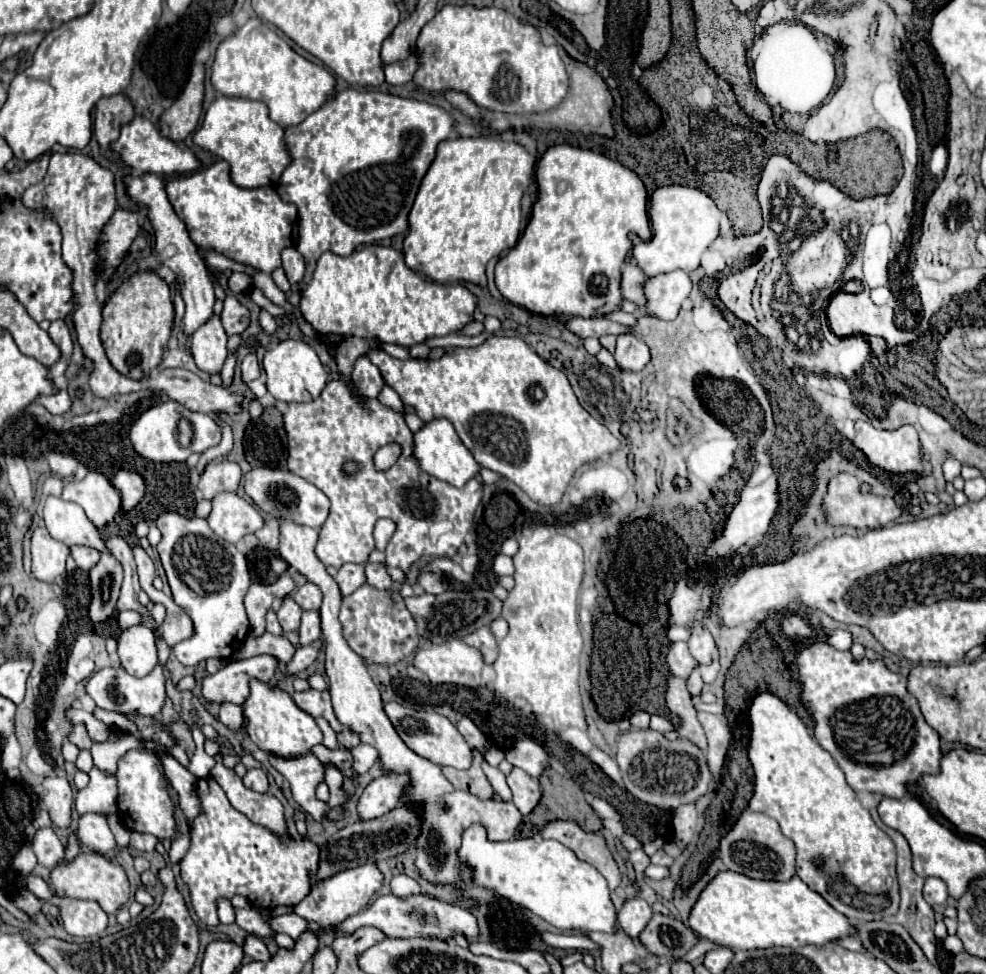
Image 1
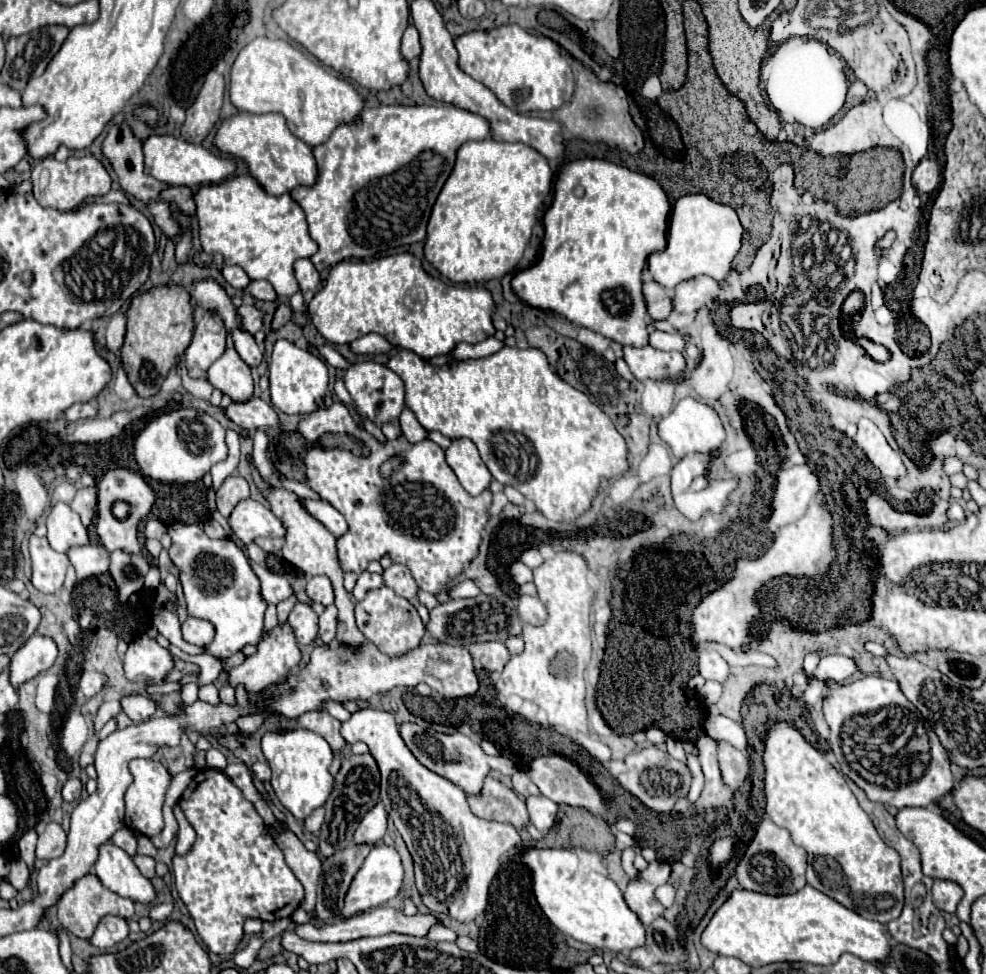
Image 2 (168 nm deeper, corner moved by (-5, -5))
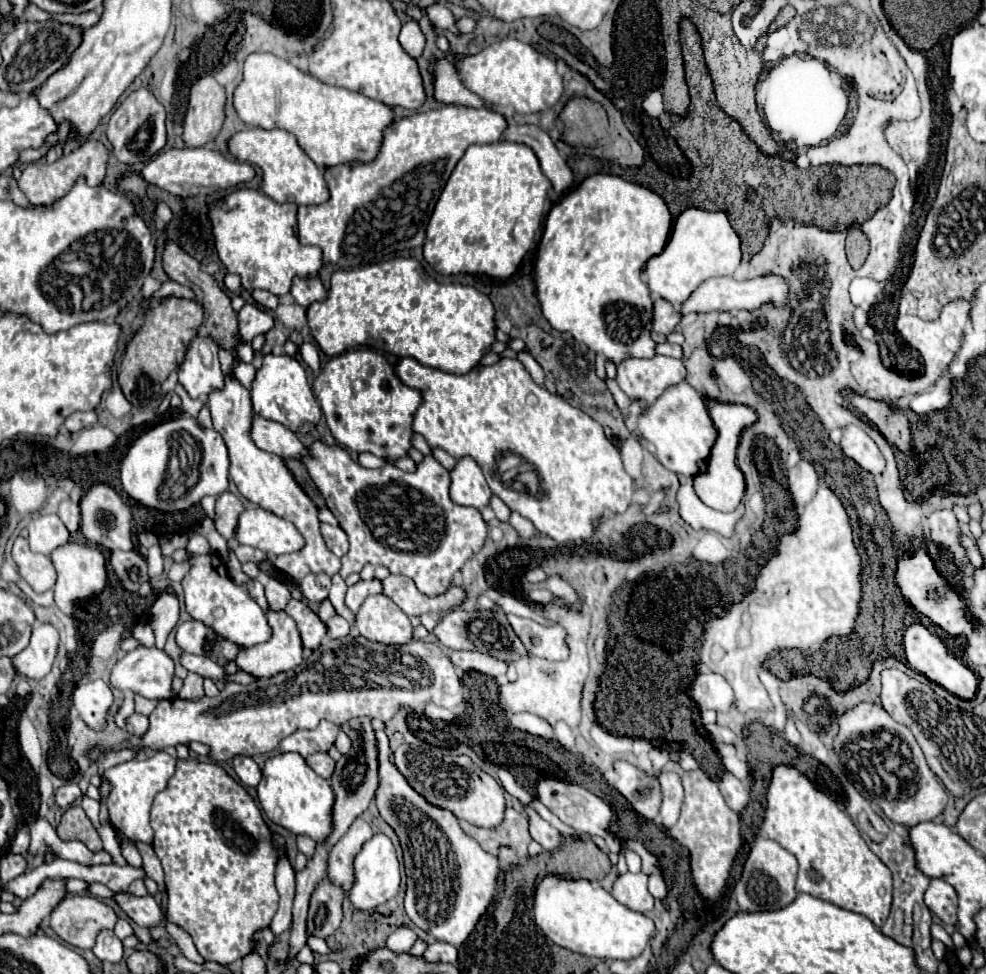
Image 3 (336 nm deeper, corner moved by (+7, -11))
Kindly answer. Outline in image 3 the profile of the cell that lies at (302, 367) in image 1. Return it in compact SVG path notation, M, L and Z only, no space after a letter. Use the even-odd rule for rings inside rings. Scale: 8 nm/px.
M287 354L263 356L263 366L257 370L257 376L251 388L251 398L253 398L255 414L267 420L275 420L293 432L309 432L319 422L319 416L321 416L321 408L313 396L305 368L299 364L299 360Z

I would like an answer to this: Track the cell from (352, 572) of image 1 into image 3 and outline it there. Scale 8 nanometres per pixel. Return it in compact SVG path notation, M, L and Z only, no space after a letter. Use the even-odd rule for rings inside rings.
M361 580L361 582L353 584L353 586L349 586L345 604L347 604L353 612L357 612L359 606L363 604L363 600L365 600L367 596L371 596L371 594L379 594L381 590L383 590L383 586L381 586L379 580Z

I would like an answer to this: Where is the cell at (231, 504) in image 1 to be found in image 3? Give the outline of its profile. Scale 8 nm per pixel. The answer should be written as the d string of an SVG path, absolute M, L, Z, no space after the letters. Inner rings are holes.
M249 508L239 514L235 540L259 548L269 556L289 554L303 548L303 538L297 528L263 508Z

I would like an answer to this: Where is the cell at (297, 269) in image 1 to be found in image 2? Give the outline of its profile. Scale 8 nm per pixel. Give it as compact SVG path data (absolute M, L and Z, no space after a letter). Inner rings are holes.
M299 260L295 262L295 276L299 282L301 292L317 292L321 286L321 276L319 270L313 266L311 260Z

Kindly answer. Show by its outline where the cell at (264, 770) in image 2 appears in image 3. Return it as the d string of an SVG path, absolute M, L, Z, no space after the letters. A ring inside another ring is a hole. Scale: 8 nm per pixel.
M237 756L233 760L233 770L237 772L241 784L245 784L245 786L257 786L261 780L261 768L253 762L253 758Z

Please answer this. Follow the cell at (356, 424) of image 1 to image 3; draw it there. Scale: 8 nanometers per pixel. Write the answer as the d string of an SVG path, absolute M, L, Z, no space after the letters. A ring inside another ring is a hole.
M315 440L307 448L307 456L301 458L313 484L327 502L327 508L339 520L339 526L349 536L349 552L341 556L341 578L347 578L351 572L361 572L365 564L385 566L391 574L407 576L415 582L417 590L425 596L439 596L451 586L453 574L463 568L463 564L481 550L487 536L487 524L481 518L481 512L471 506L459 506L449 498L449 472L433 458L425 456L415 472L403 472L397 466L383 466L379 470L363 468L343 446L329 446L321 440Z

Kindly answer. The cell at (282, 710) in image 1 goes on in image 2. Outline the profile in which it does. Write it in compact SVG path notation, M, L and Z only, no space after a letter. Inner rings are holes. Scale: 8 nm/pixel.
M291 730L291 732L267 732L261 740L263 746L263 754L273 770L271 776L271 786L279 798L279 802L295 816L297 822L303 822L315 808L323 806L333 790L333 776L329 774L329 764L333 758L331 748L327 746L327 742L323 742L323 738L319 738L319 734L311 734L311 730Z

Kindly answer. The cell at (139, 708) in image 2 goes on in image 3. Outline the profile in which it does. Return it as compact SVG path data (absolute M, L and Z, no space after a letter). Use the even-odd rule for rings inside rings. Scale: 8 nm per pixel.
M133 714L133 716L129 716L127 718L127 730L131 732L131 734L135 734L135 736L143 736L145 734L145 730L147 730L147 726L149 726L149 720L147 720L147 716L143 716L143 714Z

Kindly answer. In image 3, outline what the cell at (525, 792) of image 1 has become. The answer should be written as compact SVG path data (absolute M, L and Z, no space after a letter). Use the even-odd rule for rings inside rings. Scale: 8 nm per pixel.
M525 806L525 812L529 816L529 832L531 838L537 840L545 850L555 850L561 844L561 834L557 828L553 828L549 822L545 822L535 810Z

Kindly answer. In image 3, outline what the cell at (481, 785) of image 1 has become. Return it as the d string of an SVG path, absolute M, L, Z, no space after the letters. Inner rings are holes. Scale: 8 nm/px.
M507 808L503 824L499 824L499 828L475 828L465 820L461 820L459 824L489 854L499 858L501 872L505 872L509 865L517 864L527 858L527 846L531 842L531 836L527 830L527 816L523 816L521 812Z

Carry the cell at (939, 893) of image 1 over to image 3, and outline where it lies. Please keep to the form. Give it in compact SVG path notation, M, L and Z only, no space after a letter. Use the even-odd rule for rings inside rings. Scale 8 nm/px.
M933 878L925 892L927 908L939 916L945 924L957 924L957 894L951 884L941 878Z

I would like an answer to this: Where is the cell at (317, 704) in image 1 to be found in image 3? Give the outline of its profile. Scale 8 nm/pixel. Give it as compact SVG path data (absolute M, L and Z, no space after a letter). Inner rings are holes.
M321 720L317 728L293 732L291 736L283 738L279 744L281 752L299 752L301 756L311 756L315 752L327 752L339 734L339 726L331 724L329 720Z

